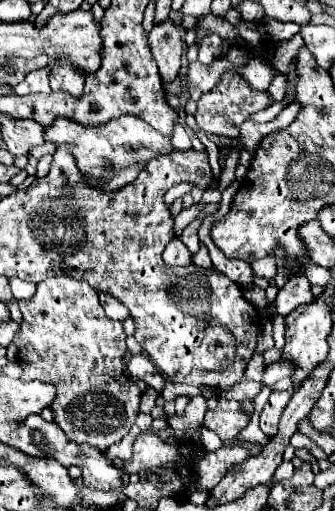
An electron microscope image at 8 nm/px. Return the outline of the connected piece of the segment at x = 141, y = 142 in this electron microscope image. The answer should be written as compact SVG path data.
M132 115L110 119L110 123L104 123L102 127L82 127L82 123L70 123L70 119L56 119L50 127L44 129L44 135L46 141L54 145L72 143L72 153L88 183L94 183L104 191L116 191L132 183L146 161L172 151L170 137L154 131L154 127Z

